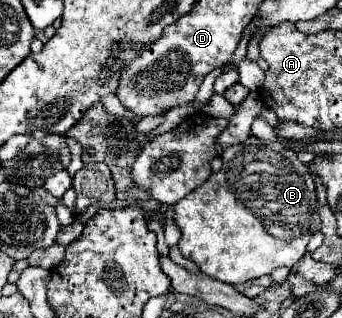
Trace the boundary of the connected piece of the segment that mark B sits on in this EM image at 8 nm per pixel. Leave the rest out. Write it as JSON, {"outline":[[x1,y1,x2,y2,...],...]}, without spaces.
{"outline":[[245,141,241,145,227,147,223,169,211,173,201,187,177,201,173,211,175,223,181,229,177,247,183,257,193,261,205,275,229,285,239,285,261,275,269,275,277,267,291,269,305,255,311,235,321,227,313,175,309,167,297,159,295,151,283,147,281,143,251,145,251,141]]}

